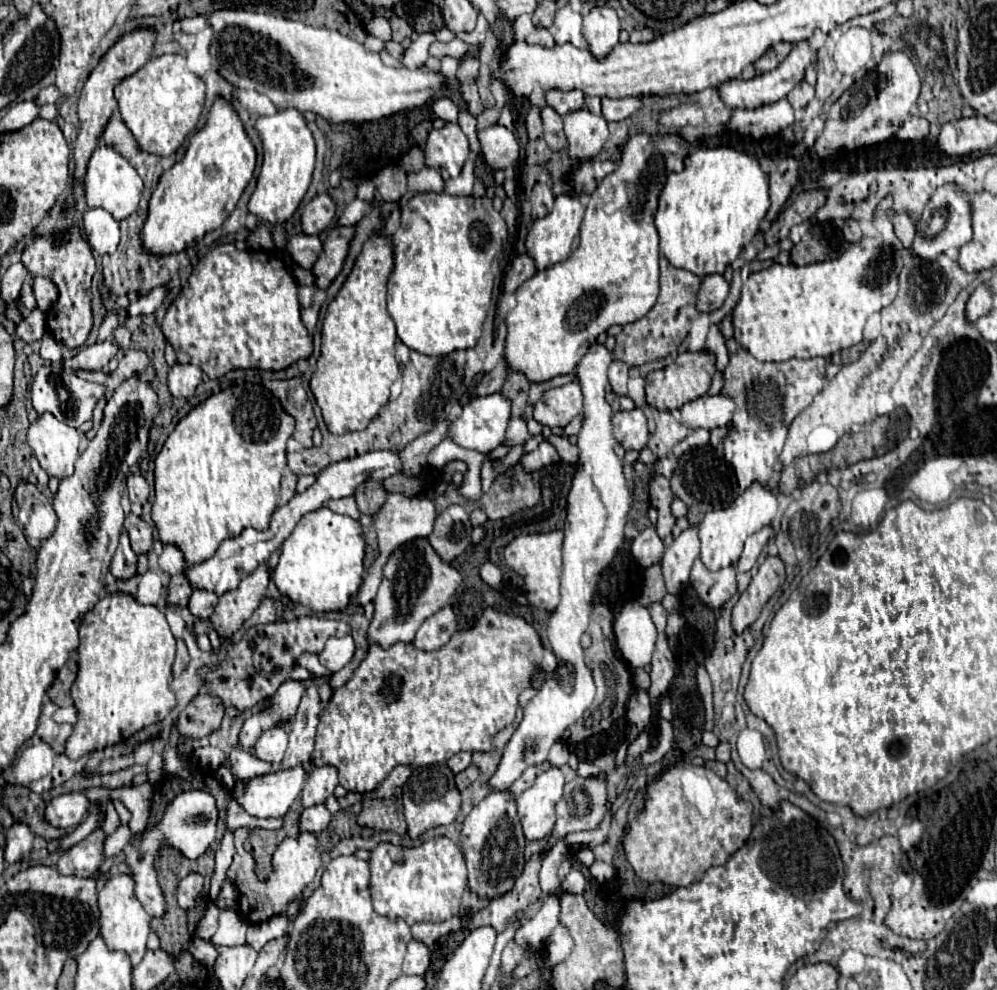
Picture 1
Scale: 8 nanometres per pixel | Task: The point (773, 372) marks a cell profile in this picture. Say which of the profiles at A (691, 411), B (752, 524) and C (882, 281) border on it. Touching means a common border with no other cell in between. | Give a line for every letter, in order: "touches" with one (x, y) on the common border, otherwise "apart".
A: touches (734, 405)
B: touches (753, 481)
C: touches (781, 361)

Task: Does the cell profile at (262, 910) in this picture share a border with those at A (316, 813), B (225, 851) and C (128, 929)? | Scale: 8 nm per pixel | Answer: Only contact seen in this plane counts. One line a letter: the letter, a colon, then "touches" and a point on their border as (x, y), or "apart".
A: touches (309, 832)
B: touches (233, 855)
C: apart

